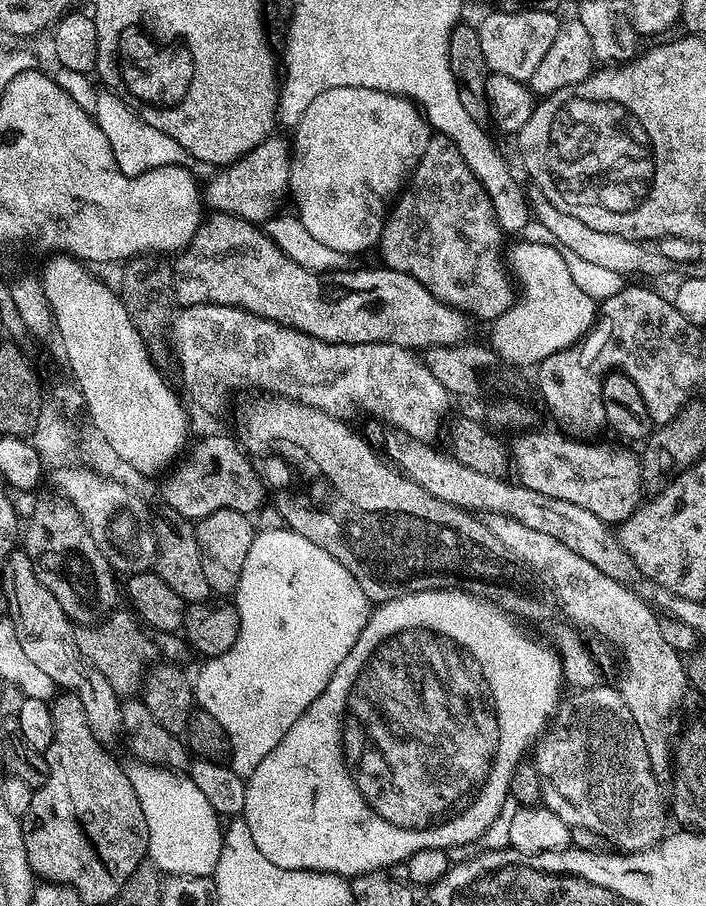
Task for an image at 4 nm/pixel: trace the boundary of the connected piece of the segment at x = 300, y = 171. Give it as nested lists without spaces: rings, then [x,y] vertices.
[[[342,86],[338,90],[326,90],[326,94],[318,94],[318,98],[310,102],[306,114],[296,123],[294,135],[296,144],[294,140],[288,186],[291,199],[296,199],[295,215],[324,248],[340,254],[364,252],[379,245],[389,211],[407,185],[416,161],[434,132],[423,112],[406,96]]]

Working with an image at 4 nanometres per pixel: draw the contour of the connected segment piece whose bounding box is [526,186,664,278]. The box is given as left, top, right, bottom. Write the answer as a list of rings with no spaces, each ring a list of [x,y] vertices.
[[[534,186],[527,189],[526,195],[534,219],[542,222],[542,226],[546,226],[550,234],[554,234],[556,244],[560,248],[579,254],[584,261],[603,266],[605,270],[614,270],[614,274],[625,278],[632,276],[628,268],[652,268],[652,272],[659,273],[660,268],[664,268],[664,256],[659,247],[648,242],[627,240],[618,234],[602,234],[602,230],[594,230],[591,226],[586,226],[586,222],[578,222],[578,218],[570,218],[570,214],[562,214],[562,210],[558,210],[558,206],[551,204],[546,194],[542,194],[542,190]]]

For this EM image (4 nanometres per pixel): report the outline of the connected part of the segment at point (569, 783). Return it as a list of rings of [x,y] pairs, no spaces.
[[[602,682],[571,694],[573,696],[565,695],[561,699],[546,731],[535,745],[534,750],[540,754],[540,764],[536,768],[544,768],[544,772],[556,780],[556,788],[560,788],[564,796],[572,796],[572,800],[576,800],[576,808],[584,812],[584,820],[588,820],[592,830],[605,837],[613,849],[641,852],[652,848],[664,839],[664,827],[668,820],[670,824],[670,816],[666,811],[665,793],[664,796],[660,793],[663,792],[662,785],[656,780],[646,742],[642,740],[642,730],[638,730],[638,722],[634,722],[634,714],[630,714],[626,698],[622,698],[619,687],[607,688]]]

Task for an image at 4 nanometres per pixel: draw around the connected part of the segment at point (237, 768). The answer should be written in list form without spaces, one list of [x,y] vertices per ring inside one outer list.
[[[287,526],[279,527],[268,528],[265,532],[257,531],[250,542],[250,554],[246,554],[246,563],[242,565],[242,578],[234,593],[234,603],[240,615],[240,633],[234,646],[230,646],[230,650],[226,650],[221,656],[205,659],[200,673],[194,676],[195,703],[206,709],[222,725],[222,730],[226,730],[230,742],[230,766],[234,770],[234,774],[245,778],[254,774],[254,770],[258,770],[258,762],[262,762],[262,758],[266,758],[266,754],[270,754],[270,750],[274,750],[274,746],[278,746],[278,742],[282,742],[282,738],[290,730],[290,726],[294,726],[294,722],[298,722],[298,718],[308,709],[310,702],[314,702],[314,698],[318,698],[318,694],[322,694],[322,690],[326,690],[334,670],[338,670],[342,658],[346,658],[346,654],[350,654],[354,642],[358,642],[370,615],[368,595],[362,590],[362,586],[358,586],[354,574],[350,574],[350,570],[346,570],[346,566],[342,566],[337,560],[330,558],[330,554],[326,554],[326,550],[322,550],[322,546],[314,546],[314,542],[310,542],[310,538],[302,538],[302,534],[292,531]]]

